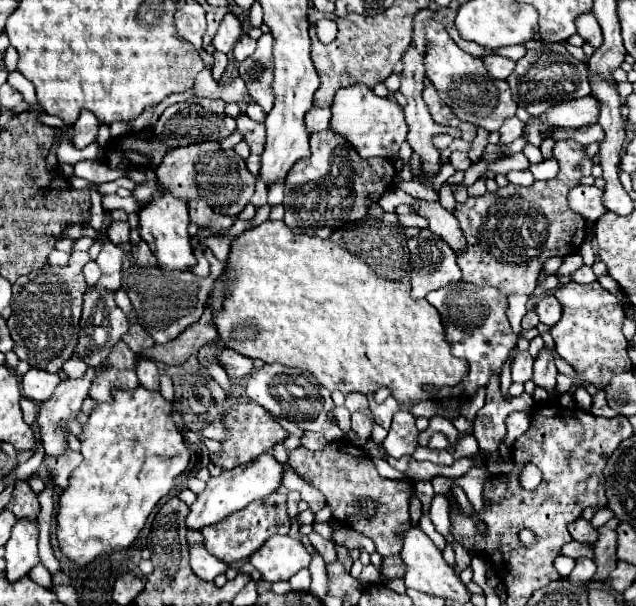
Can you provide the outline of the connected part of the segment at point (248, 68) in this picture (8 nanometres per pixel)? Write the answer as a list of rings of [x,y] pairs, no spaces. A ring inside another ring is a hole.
[[[264,33],[258,39],[256,53],[248,59],[244,59],[238,67],[240,77],[246,81],[250,97],[264,109],[264,113],[270,113],[274,105],[274,95],[272,95],[272,43],[274,39],[270,33]]]

